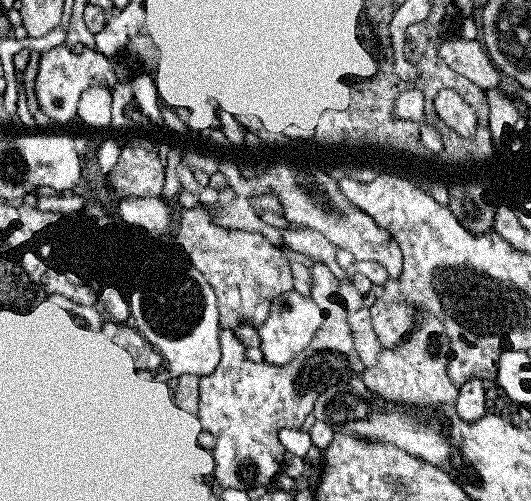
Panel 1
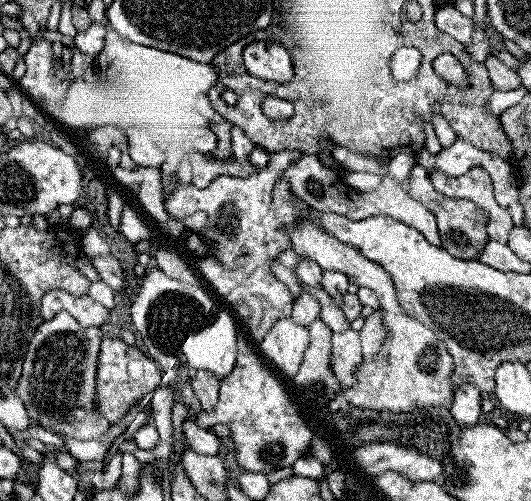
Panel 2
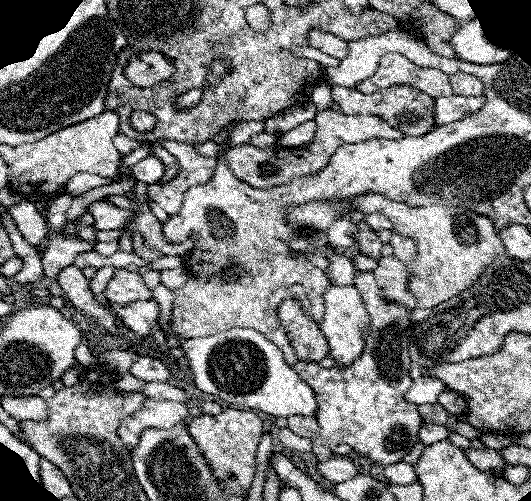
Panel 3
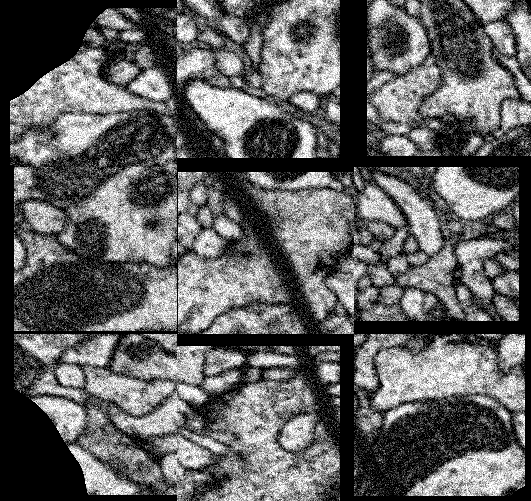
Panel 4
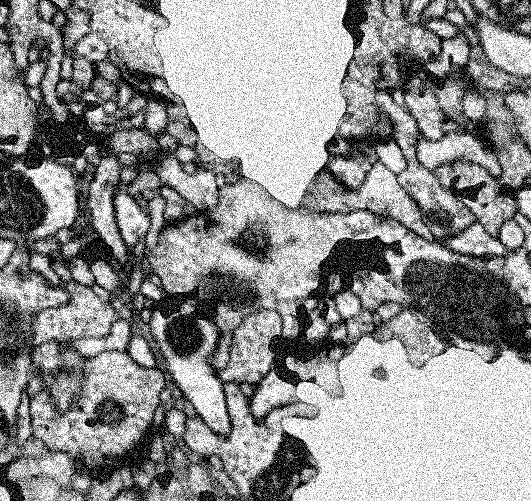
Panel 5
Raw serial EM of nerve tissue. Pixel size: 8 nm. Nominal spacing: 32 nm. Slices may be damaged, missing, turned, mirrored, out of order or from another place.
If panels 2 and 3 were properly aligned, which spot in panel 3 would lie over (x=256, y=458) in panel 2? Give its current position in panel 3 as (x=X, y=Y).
(x=387, y=454)

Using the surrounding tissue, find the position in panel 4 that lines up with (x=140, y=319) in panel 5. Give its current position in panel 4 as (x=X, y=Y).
(x=322, y=130)

